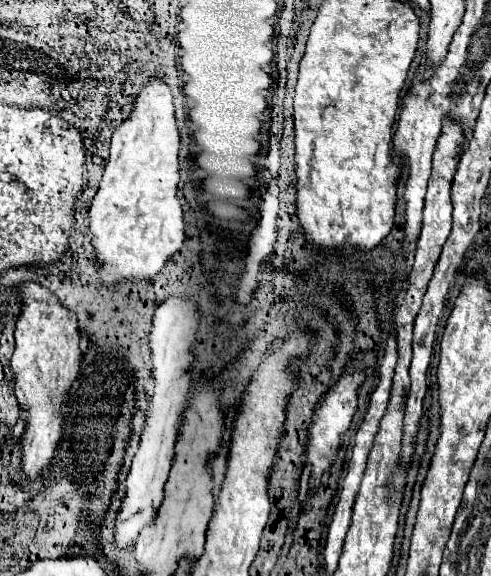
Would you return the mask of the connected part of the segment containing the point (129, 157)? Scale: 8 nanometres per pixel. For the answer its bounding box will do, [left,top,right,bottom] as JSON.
[89,81,183,287]

